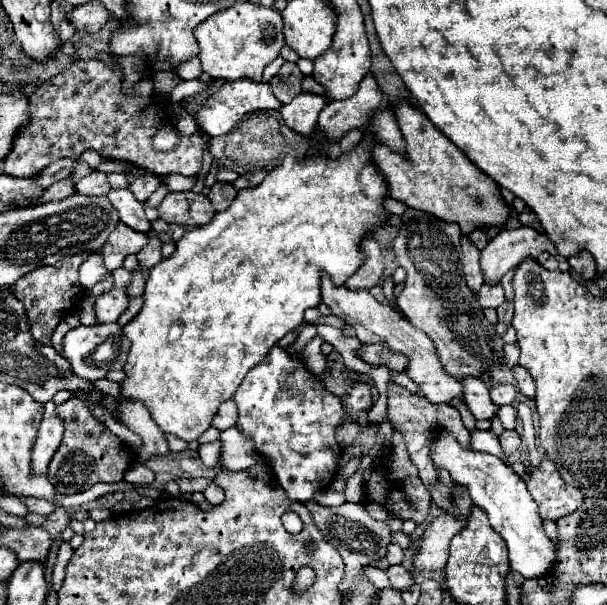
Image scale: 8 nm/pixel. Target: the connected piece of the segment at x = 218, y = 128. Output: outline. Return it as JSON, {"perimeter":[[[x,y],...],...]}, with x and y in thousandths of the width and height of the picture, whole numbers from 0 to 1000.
{"perimeter":[[[394,131],[394,134],[374,134],[354,157],[348,157],[344,167],[325,187],[321,200],[338,220],[354,226],[354,223],[377,220],[404,187],[427,183],[427,180],[460,180],[460,177],[463,177],[463,167],[450,157],[443,137],[417,137],[410,131]]]}

